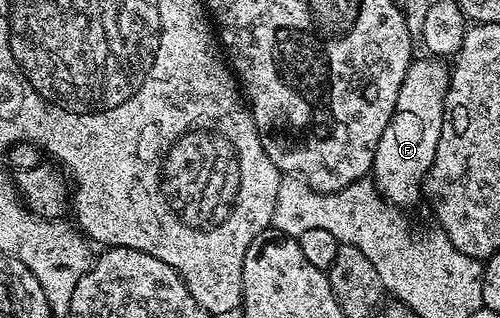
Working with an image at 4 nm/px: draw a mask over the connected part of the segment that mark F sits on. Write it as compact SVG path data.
M440 58L413 59L412 65L406 70L406 78L402 78L402 86L398 86L398 102L396 112L390 118L386 130L382 130L382 138L378 138L378 146L374 154L374 162L370 173L377 190L390 204L408 210L411 204L422 200L422 185L428 176L430 166L434 162L434 154L438 146L438 138L442 134L444 121L444 99L448 97L448 81L450 68Z

